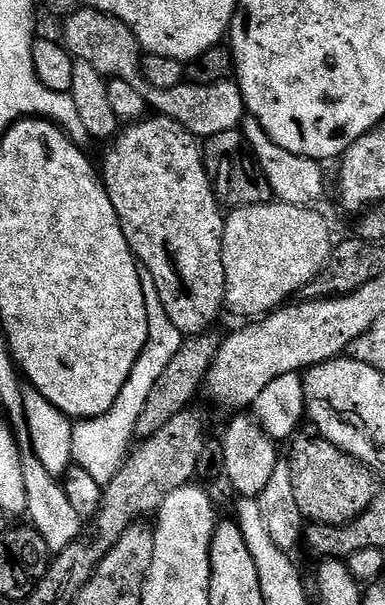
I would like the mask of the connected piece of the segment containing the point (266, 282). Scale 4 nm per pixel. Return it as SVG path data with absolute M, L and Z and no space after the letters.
M274 202L271 204L248 204L245 208L234 208L225 216L225 233L223 234L223 270L225 271L225 303L228 311L238 312L241 316L249 316L245 318L260 318L284 305L286 302L292 301L293 296L304 293L305 288L310 282L320 274L321 269L329 261L331 251L331 243L329 244L329 224L320 216L319 213L313 212L312 207L300 208L294 204L282 204Z

